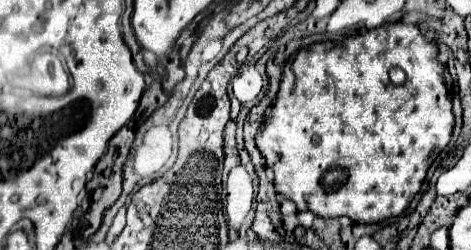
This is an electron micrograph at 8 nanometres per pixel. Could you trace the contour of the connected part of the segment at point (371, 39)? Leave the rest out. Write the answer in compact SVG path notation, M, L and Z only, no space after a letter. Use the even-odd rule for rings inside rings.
M403 21L385 23L381 27L369 29L367 33L347 37L341 43L323 41L323 43L315 43L315 45L303 47L297 53L293 53L283 67L279 93L271 107L271 113L265 117L265 121L259 129L259 135L257 135L257 147L267 161L267 167L271 167L275 173L275 191L283 193L287 199L291 199L297 205L297 211L311 211L313 215L323 217L323 219L347 215L349 219L361 221L361 223L381 223L389 217L401 215L405 211L405 207L411 203L411 199L415 197L415 193L419 193L421 183L427 175L427 169L437 159L437 155L443 151L443 147L449 143L451 133L453 133L455 117L451 111L451 95L443 81L443 71L445 71L445 67L437 61L437 45L431 41L425 41L425 37L421 35L417 25L403 23ZM391 67L401 67L405 71L407 79L403 85L393 85L389 81Z

